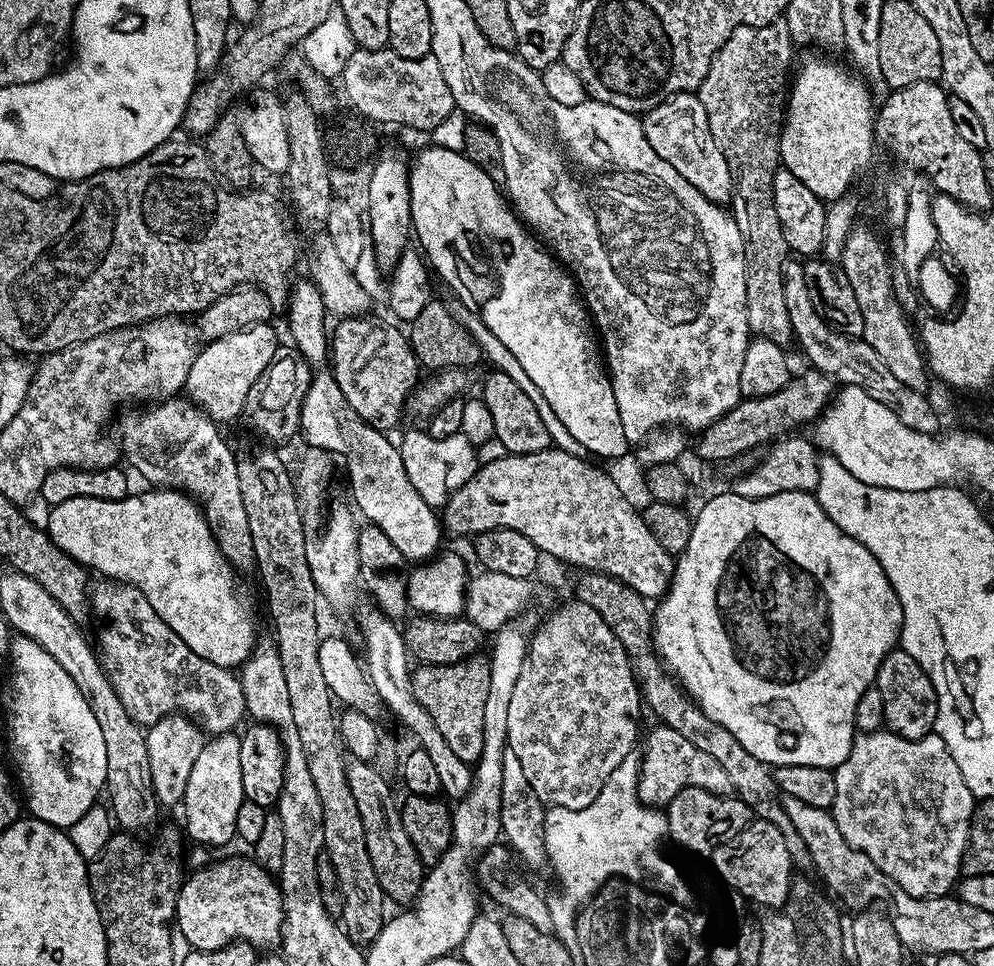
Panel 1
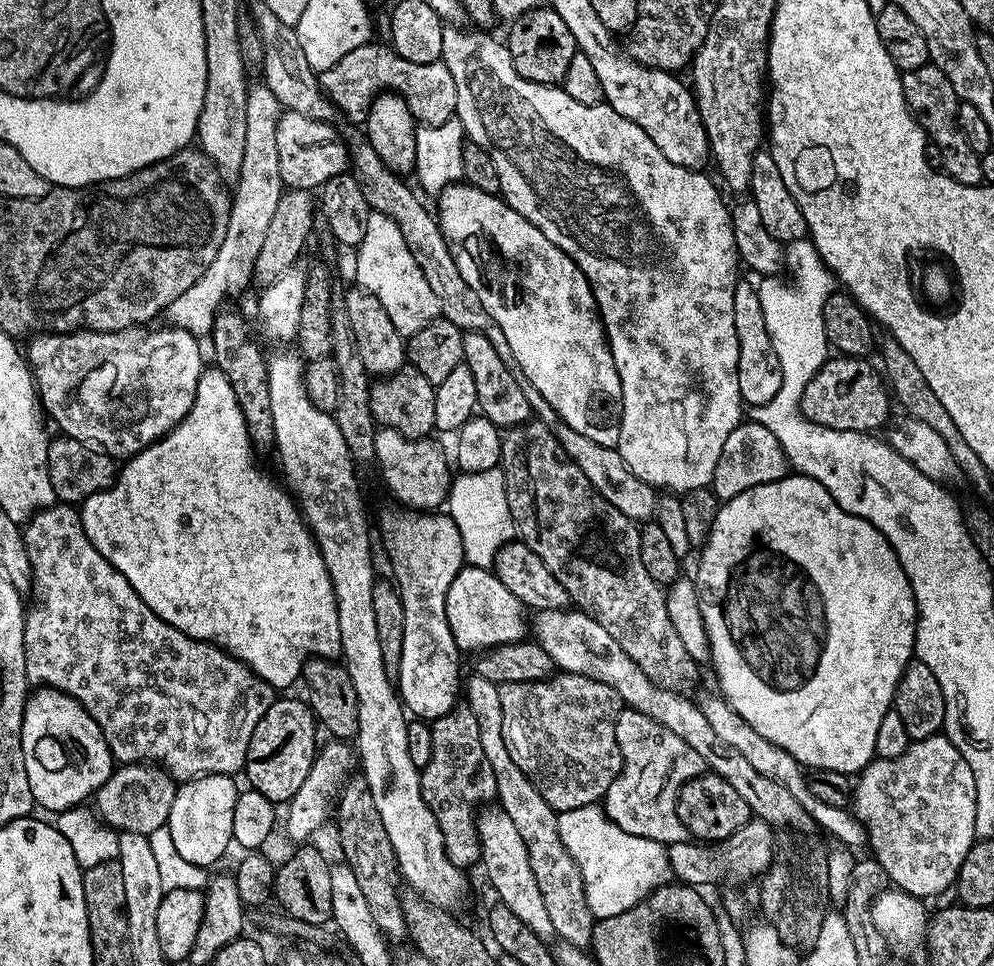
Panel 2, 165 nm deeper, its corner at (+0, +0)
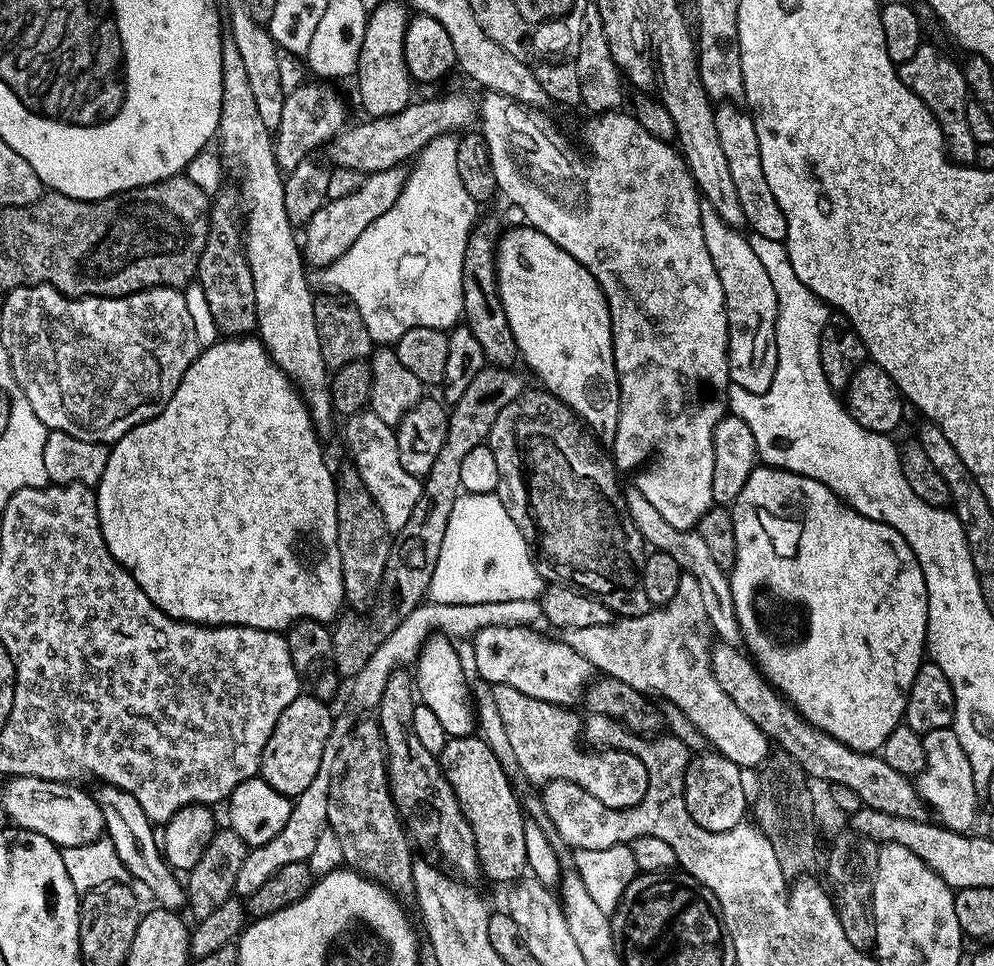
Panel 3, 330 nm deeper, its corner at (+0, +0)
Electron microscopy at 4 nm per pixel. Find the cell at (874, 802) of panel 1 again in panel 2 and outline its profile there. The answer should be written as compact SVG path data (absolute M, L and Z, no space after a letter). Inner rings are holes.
M943 734L911 741L908 749L898 757L885 760L873 758L863 772L855 777L850 811L864 828L870 848L872 844L871 855L880 863L882 870L886 870L889 881L911 896L929 898L947 888L949 891L956 883L956 875L966 854L978 839L974 830L974 770L970 770L970 762L962 758L954 742L950 742Z

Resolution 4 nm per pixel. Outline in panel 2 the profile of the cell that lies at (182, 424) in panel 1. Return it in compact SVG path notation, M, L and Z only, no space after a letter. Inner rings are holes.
M144 326L124 328L120 332L89 332L87 330L77 330L63 334L49 332L47 334L33 335L27 341L27 344L29 344L28 348L26 344L26 359L36 382L39 403L45 413L48 411L52 415L53 422L64 431L61 433L67 439L77 440L91 448L98 448L113 458L127 458L135 456L137 452L141 452L144 448L149 448L154 441L162 439L170 429L178 426L178 422L182 422L186 418L190 406L194 406L194 398L198 390L198 378L205 365L198 358L197 337L193 336L191 332L187 332L185 328L163 327L156 328L153 332L147 332L149 329Z

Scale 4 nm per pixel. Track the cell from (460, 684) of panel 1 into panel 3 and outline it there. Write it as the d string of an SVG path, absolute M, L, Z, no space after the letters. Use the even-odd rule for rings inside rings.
M479 735L449 738L439 757L440 769L448 773L448 781L464 811L464 817L470 822L470 830L474 830L474 842L480 859L480 871L485 877L497 880L500 884L511 885L525 875L527 864L526 837L523 826L526 813L522 807L521 797L516 797L512 784L508 781L509 773L499 764L494 751Z

